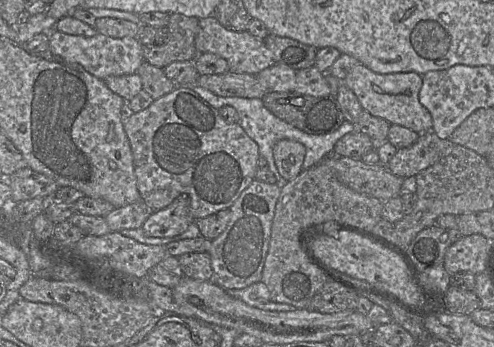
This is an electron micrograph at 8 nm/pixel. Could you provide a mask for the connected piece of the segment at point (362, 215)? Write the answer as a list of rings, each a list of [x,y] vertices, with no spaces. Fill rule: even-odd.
[[[323,160],[287,181],[280,190],[275,206],[268,252],[261,275],[261,281],[270,292],[270,300],[297,309],[308,308],[313,296],[327,281],[299,246],[298,233],[301,228],[314,222],[336,220],[372,230],[382,219],[383,202],[343,184]]]

